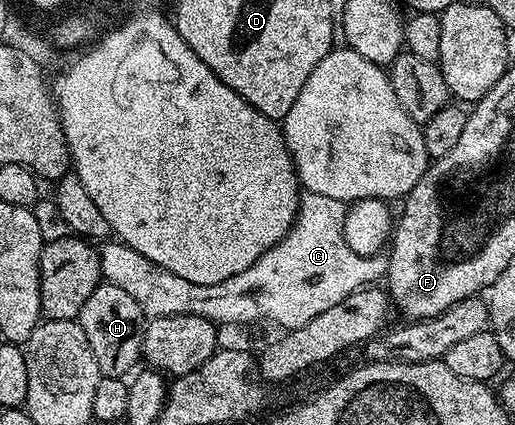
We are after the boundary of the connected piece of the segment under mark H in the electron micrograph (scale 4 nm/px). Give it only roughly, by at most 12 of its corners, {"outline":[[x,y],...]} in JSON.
{"outline":[[103,283],[77,323],[101,376],[143,360],[147,320],[124,287]]}

